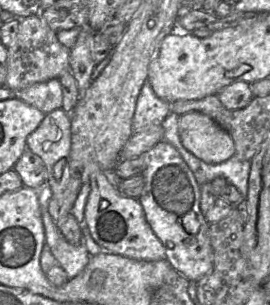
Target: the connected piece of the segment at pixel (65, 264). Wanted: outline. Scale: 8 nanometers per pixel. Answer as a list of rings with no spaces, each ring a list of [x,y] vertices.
[[[43,187],[39,191],[45,244],[52,252],[56,263],[64,269],[69,279],[72,279],[86,267],[91,258],[84,243],[84,236],[81,243],[70,244],[49,215],[47,187]]]

